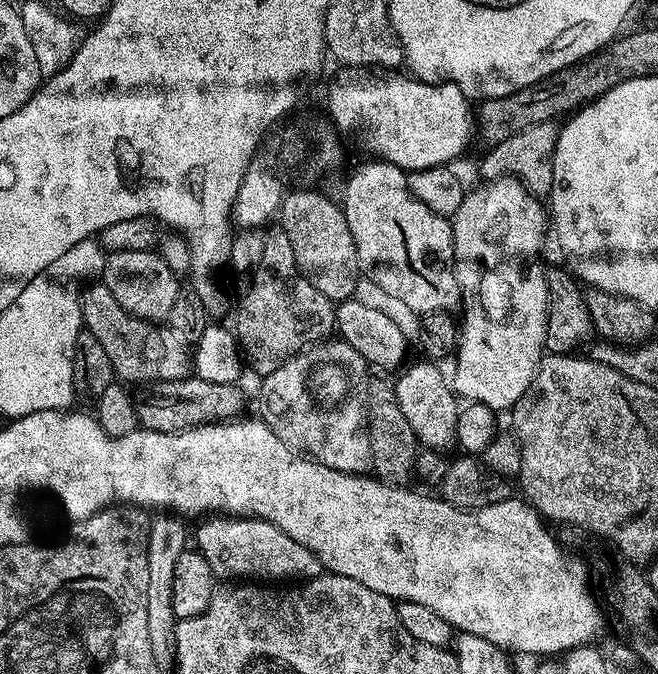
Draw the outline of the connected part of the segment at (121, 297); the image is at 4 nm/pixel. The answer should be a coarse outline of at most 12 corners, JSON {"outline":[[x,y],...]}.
{"outline":[[152,250],[109,251],[102,287],[164,322],[182,284]]}

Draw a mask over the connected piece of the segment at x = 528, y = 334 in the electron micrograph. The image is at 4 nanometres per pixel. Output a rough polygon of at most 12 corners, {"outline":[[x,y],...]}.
{"outline":[[454,256],[460,388],[511,409],[540,366],[548,312],[484,296],[484,260]]}

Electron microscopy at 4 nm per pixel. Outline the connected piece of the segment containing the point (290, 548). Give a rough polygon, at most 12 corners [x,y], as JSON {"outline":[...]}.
{"outline":[[208,518],[195,547],[220,578],[317,571],[268,520]]}

